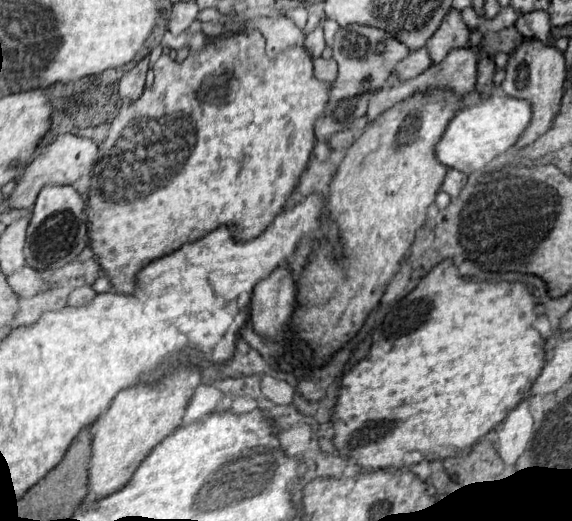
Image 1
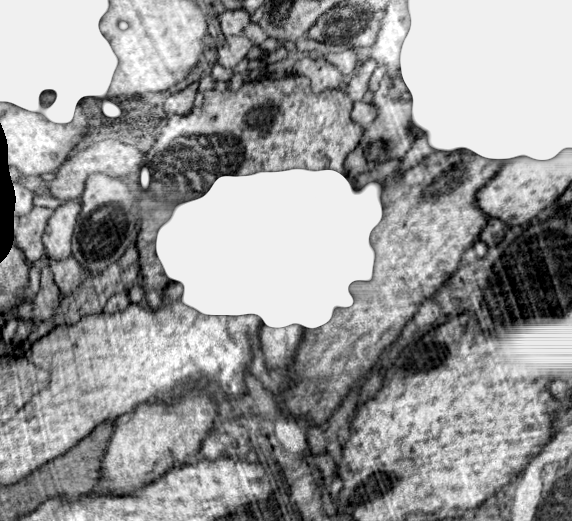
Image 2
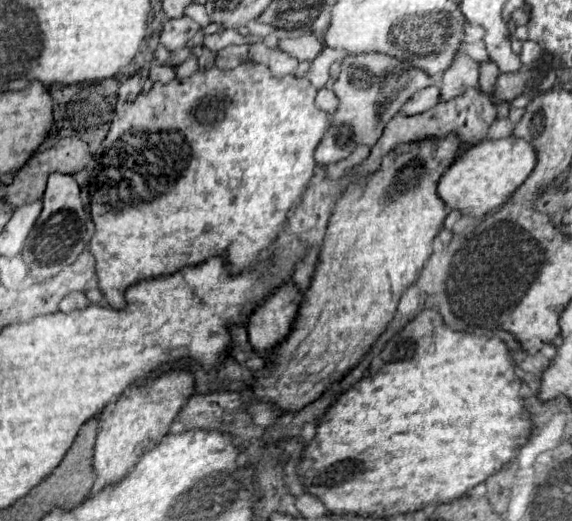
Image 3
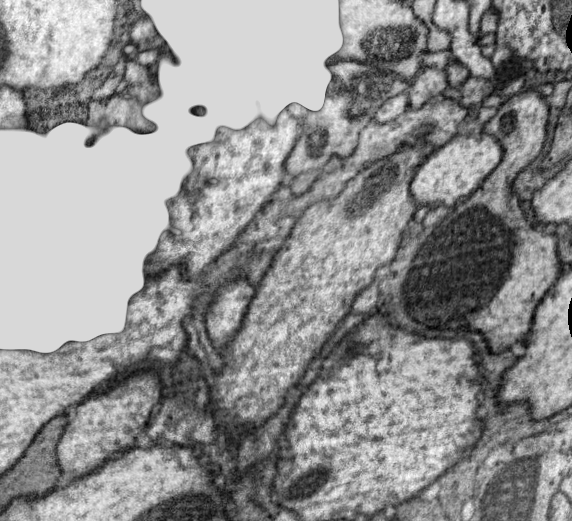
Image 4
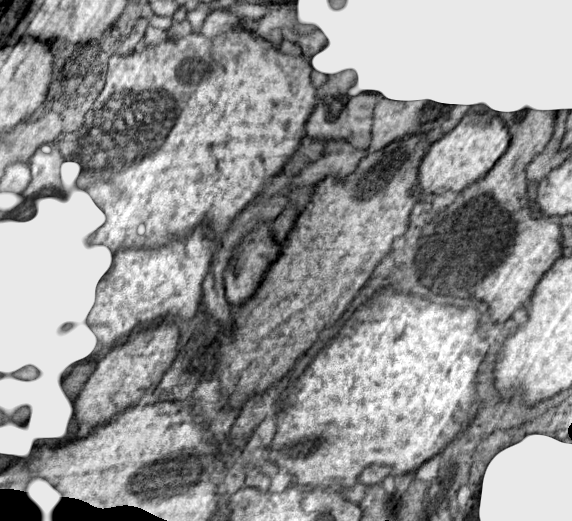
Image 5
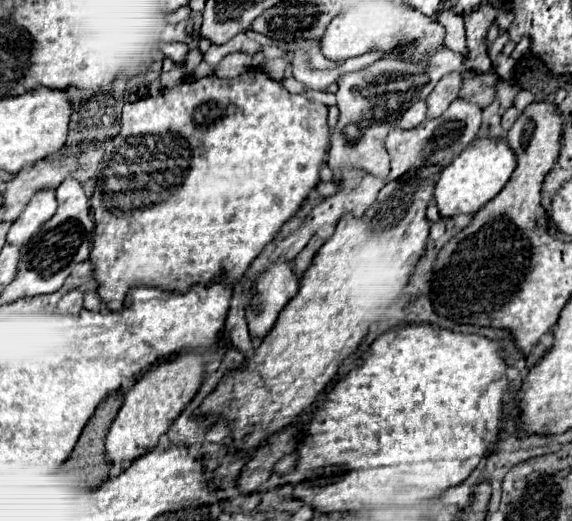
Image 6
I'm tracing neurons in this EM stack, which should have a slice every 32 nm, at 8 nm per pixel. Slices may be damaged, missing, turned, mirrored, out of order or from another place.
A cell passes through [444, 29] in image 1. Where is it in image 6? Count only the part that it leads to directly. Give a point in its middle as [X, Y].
[447, 90]

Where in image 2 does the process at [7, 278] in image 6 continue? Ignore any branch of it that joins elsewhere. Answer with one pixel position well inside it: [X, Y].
[70, 276]

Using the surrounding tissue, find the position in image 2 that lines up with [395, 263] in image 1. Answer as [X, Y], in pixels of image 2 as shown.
[418, 303]

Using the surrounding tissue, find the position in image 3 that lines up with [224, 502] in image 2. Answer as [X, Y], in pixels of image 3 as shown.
[194, 470]

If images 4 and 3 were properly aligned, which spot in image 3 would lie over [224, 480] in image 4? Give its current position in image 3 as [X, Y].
[245, 460]

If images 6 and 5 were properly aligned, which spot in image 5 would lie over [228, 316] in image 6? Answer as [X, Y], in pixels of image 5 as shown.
[204, 279]

